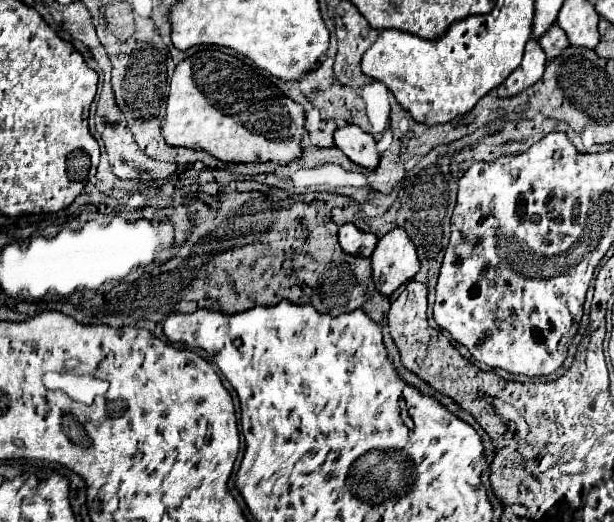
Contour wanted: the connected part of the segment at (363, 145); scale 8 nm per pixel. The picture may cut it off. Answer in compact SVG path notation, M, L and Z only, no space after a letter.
M344 125L334 133L334 145L356 165L374 169L378 165L378 151L374 147L374 137L364 133L360 127Z

